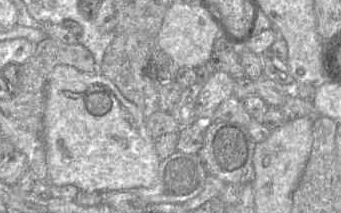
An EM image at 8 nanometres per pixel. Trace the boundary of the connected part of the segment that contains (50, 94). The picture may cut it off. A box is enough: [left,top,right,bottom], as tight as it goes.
[43,65,161,192]

